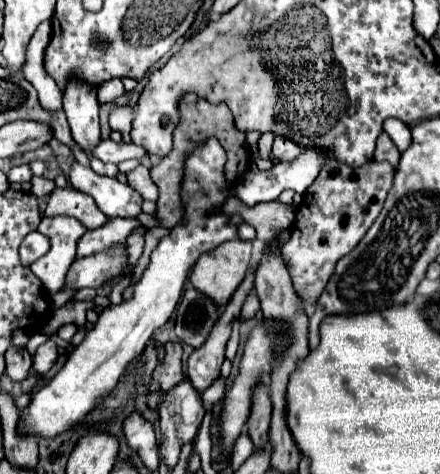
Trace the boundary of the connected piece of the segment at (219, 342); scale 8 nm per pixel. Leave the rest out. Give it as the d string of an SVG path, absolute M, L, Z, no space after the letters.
M254 270L246 274L244 282L238 286L234 296L230 298L228 306L222 312L222 318L218 318L218 322L214 324L214 330L210 332L206 346L202 346L202 350L196 350L188 358L188 366L190 366L188 376L196 390L206 390L220 376L220 366L224 362L224 350L230 338L232 322L240 316L242 304L246 302L252 290L254 290Z

